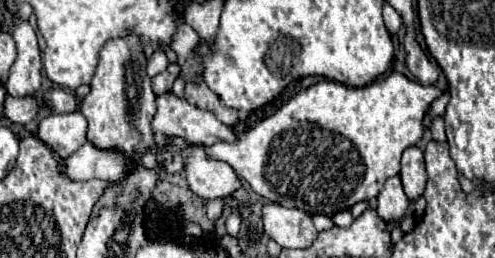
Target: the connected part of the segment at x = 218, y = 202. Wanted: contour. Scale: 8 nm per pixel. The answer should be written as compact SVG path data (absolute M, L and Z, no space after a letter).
M219 197L219 199L207 201L207 217L209 217L211 221L215 221L215 219L219 219L219 217L223 215L223 209L225 209L225 205L227 205L227 199L229 199L229 197Z

